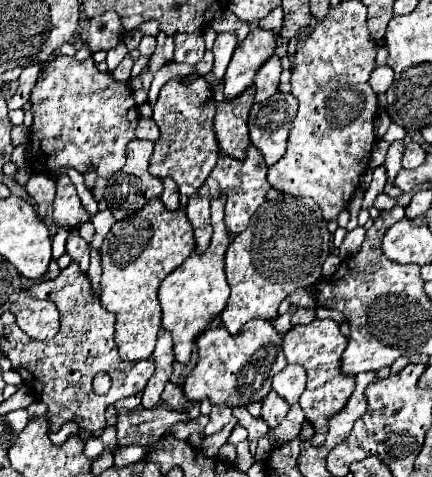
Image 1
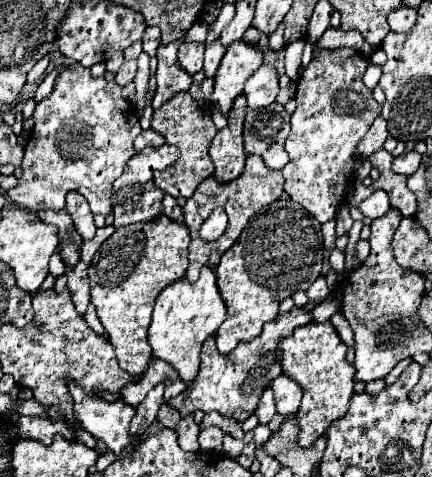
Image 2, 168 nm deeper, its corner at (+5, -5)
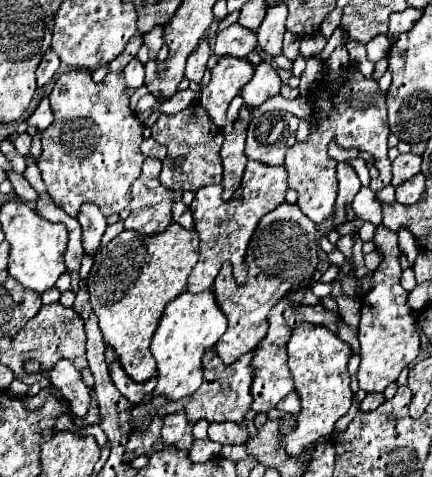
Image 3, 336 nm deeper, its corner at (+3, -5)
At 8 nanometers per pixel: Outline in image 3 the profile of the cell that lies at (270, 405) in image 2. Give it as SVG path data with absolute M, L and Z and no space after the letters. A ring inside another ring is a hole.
M285 299L279 301L279 305L275 305L269 313L269 333L267 337L259 343L259 347L255 349L255 357L251 361L251 367L255 369L255 377L253 377L253 385L251 385L251 393L253 393L253 405L251 409L255 413L269 413L271 409L275 409L275 405L293 391L293 379L287 367L287 351L285 345L289 341L291 329L287 327L285 319L283 319L283 311L289 307L289 303Z

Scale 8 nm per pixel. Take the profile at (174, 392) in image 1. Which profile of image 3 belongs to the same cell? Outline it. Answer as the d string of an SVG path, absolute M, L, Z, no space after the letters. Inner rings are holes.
M171 413L163 417L161 437L167 445L177 445L179 449L191 449L187 433L189 433L189 421L187 417L183 417L183 413Z

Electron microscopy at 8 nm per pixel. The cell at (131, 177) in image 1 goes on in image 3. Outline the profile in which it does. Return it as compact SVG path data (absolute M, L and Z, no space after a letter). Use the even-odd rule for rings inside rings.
M145 159L139 179L131 185L131 213L125 219L125 229L135 229L147 235L161 233L171 223L171 207L182 198L182 191L165 189L159 183L161 161Z

